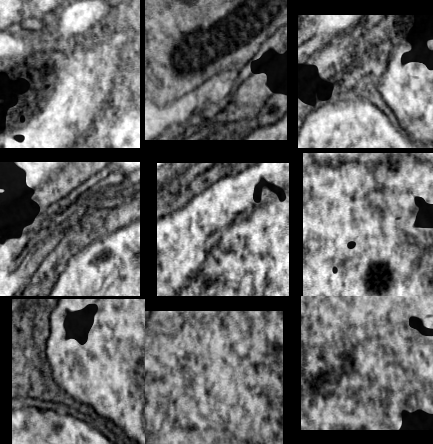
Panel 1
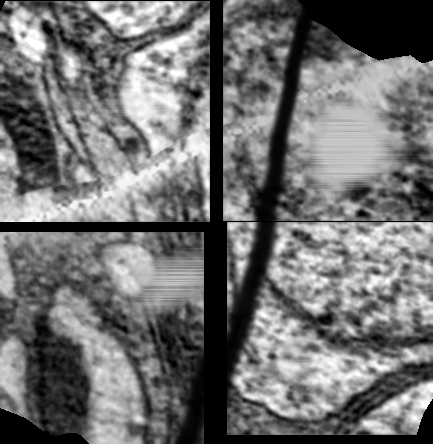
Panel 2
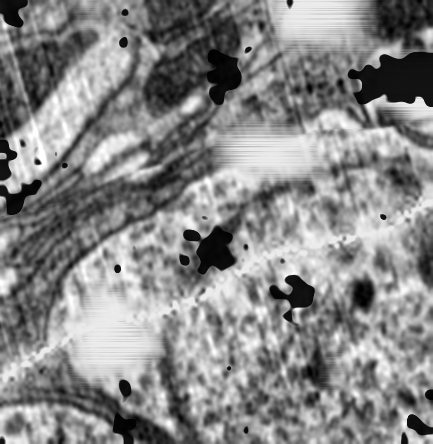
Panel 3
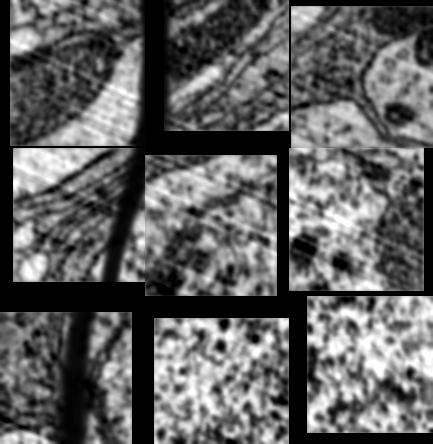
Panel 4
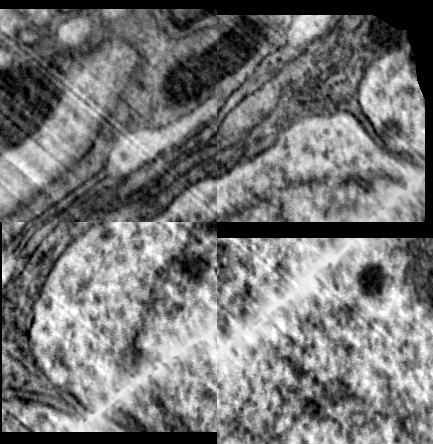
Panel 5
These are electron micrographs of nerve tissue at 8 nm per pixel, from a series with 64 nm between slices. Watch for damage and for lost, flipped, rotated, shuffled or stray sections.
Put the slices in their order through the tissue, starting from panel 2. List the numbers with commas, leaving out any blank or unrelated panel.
2, 1, 5, 4, 3

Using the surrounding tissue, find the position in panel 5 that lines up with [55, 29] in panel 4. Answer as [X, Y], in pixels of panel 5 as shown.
[16, 45]

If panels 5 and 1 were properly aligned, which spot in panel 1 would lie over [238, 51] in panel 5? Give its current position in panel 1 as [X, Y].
[252, 21]

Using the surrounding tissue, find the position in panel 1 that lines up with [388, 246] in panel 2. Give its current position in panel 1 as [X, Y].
[226, 406]

